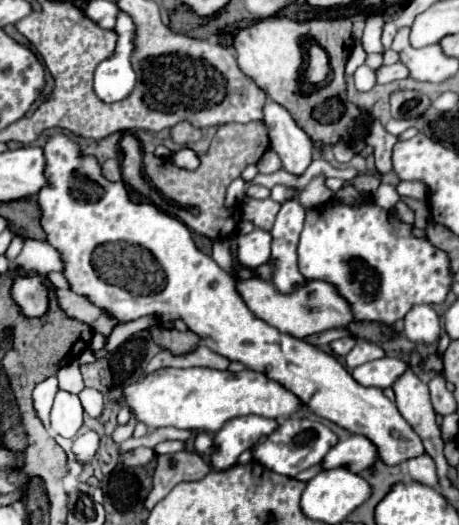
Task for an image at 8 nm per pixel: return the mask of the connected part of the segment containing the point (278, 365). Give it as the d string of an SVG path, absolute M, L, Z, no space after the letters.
M63 133L53 135L45 149L47 169L45 175L51 181L51 187L39 191L37 199L43 209L41 225L47 233L47 243L51 243L65 261L63 275L69 279L71 289L79 295L87 295L95 305L113 313L119 323L139 319L145 315L167 315L169 319L183 319L185 325L197 333L211 351L227 357L229 361L241 361L253 371L265 373L269 379L279 381L283 387L293 391L315 415L329 419L351 433L369 437L377 449L379 459L385 465L397 465L405 459L421 455L423 443L413 431L413 427L401 417L395 403L391 403L381 389L359 385L351 373L333 357L313 347L301 339L279 333L275 327L257 319L243 299L235 291L235 281L227 271L223 271L209 255L201 253L189 229L179 221L149 203L133 203L127 195L123 181L111 183L101 175L99 163L95 157L79 157L79 145L67 139Z

